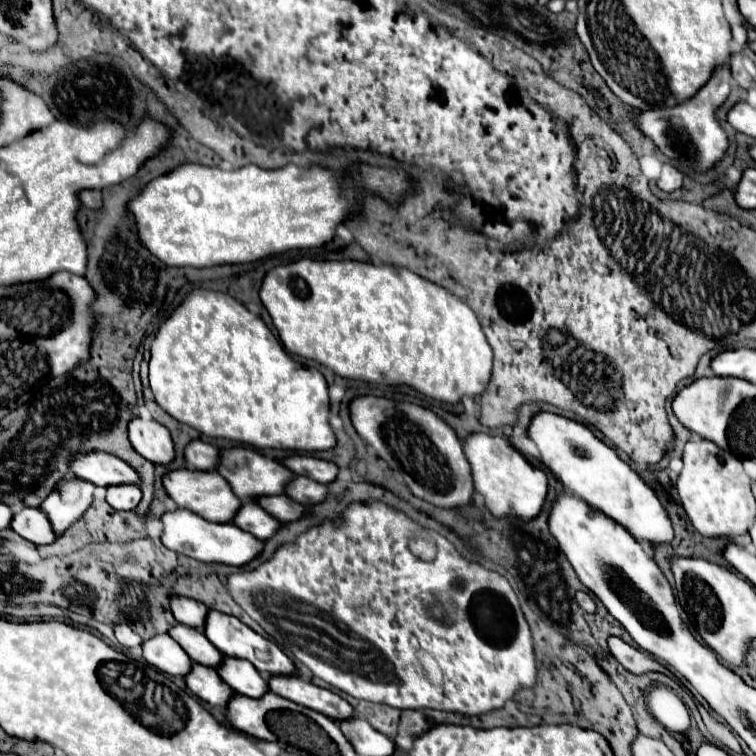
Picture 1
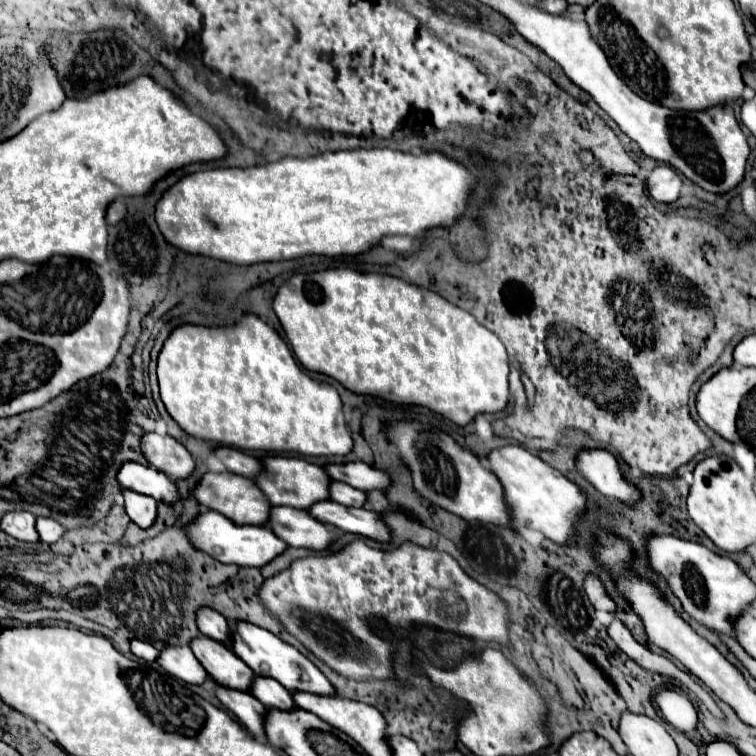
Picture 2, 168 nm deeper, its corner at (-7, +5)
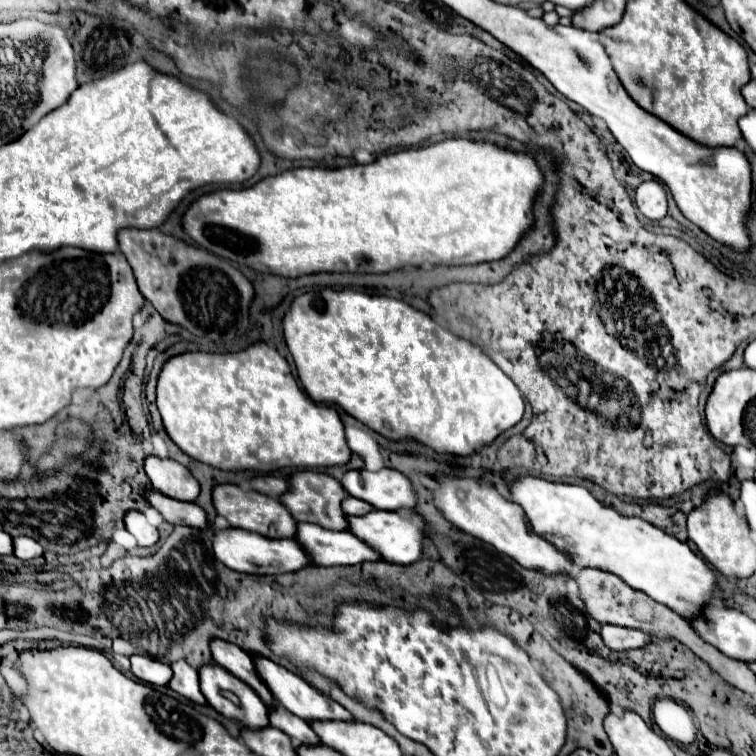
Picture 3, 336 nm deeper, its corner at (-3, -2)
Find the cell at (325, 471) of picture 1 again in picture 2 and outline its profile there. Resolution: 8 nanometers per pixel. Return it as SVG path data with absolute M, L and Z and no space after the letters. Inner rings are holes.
M364 462L326 464L324 470L332 480L346 482L360 490L384 490L384 486L388 486L388 474Z

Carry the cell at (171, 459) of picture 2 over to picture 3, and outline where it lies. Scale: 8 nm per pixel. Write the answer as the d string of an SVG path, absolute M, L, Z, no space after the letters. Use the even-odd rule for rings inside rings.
M148 457L144 463L144 469L146 469L146 475L148 475L152 487L158 493L164 493L166 497L172 497L178 501L196 503L200 485L192 477L192 473L178 461Z

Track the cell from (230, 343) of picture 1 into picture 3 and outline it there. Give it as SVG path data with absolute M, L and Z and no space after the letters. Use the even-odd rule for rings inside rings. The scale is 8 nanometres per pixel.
M254 343L250 345L248 349L244 351L238 351L238 353L226 353L226 355L218 355L218 353L184 353L184 355L178 355L178 357L172 357L170 361L166 361L166 365L162 367L162 373L158 377L158 399L156 399L156 405L158 405L158 411L162 415L162 421L164 421L164 427L166 427L166 433L170 435L170 439L192 459L200 461L200 463L206 463L210 467L216 467L216 469L222 469L222 471L258 471L258 473L270 473L270 471L276 471L276 469L282 469L282 467L296 467L296 469L314 469L314 467L332 467L332 465L346 465L352 457L350 453L350 447L346 443L346 437L344 437L344 425L336 413L334 407L328 407L328 405L320 405L320 403L314 403L296 383L292 371L290 371L290 365L286 363L286 359L270 345L266 343Z

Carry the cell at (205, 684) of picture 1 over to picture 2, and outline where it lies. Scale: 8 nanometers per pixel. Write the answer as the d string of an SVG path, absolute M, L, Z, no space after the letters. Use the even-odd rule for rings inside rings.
M214 684L214 692L216 698L252 732L252 734L262 734L262 718L266 712L266 706L262 702L258 702L252 694L240 694L238 690L224 690L224 686L216 686Z

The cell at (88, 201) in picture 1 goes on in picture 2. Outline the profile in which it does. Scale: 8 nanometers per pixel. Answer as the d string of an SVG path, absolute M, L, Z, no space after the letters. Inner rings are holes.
M116 200L112 202L112 206L108 206L108 214L106 214L108 224L118 224L124 216L126 216L126 206L122 200Z

